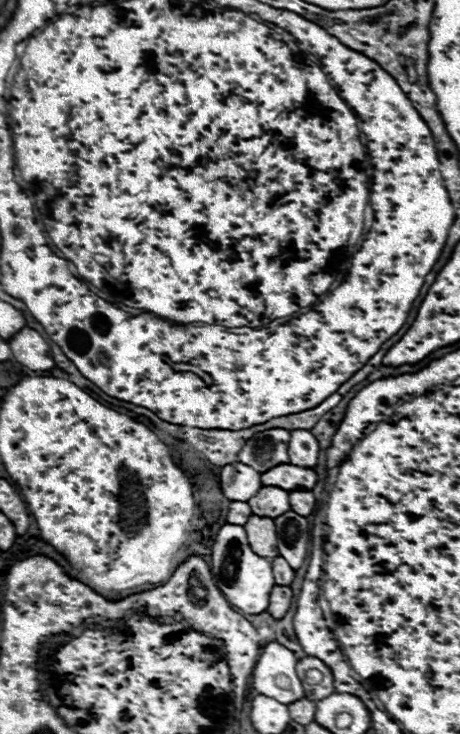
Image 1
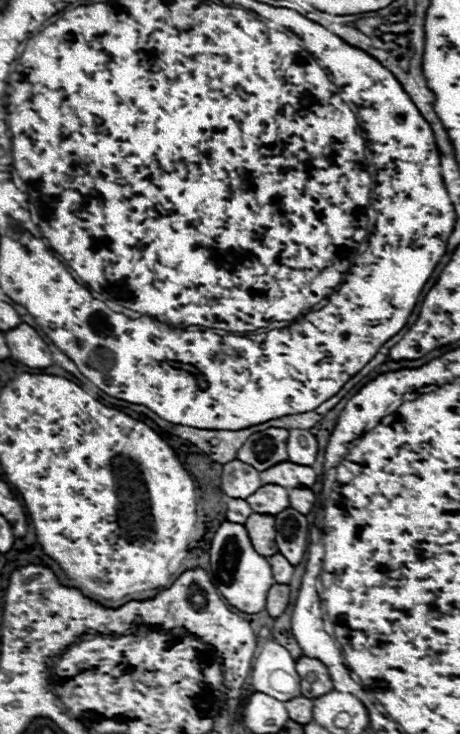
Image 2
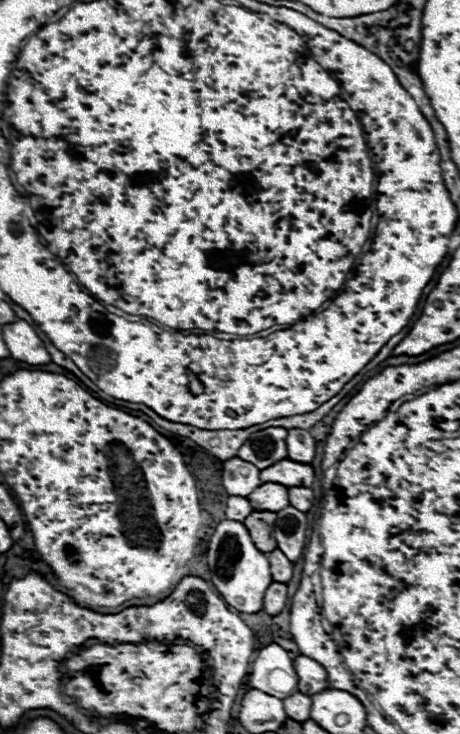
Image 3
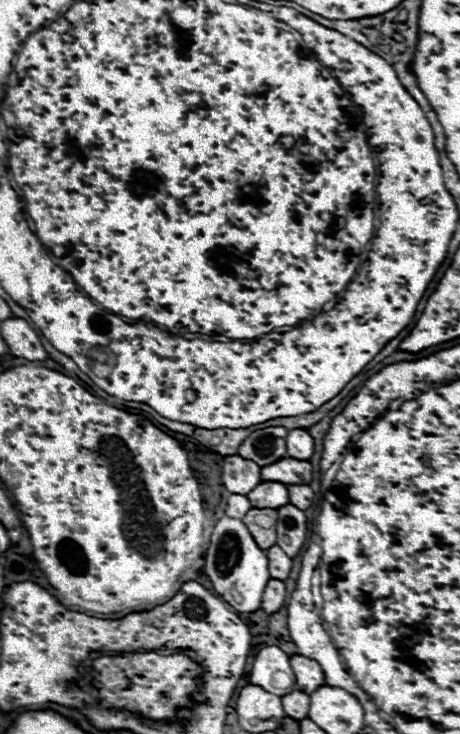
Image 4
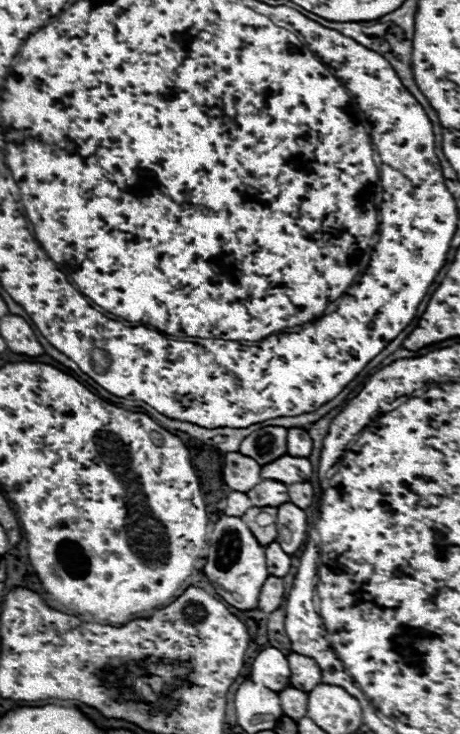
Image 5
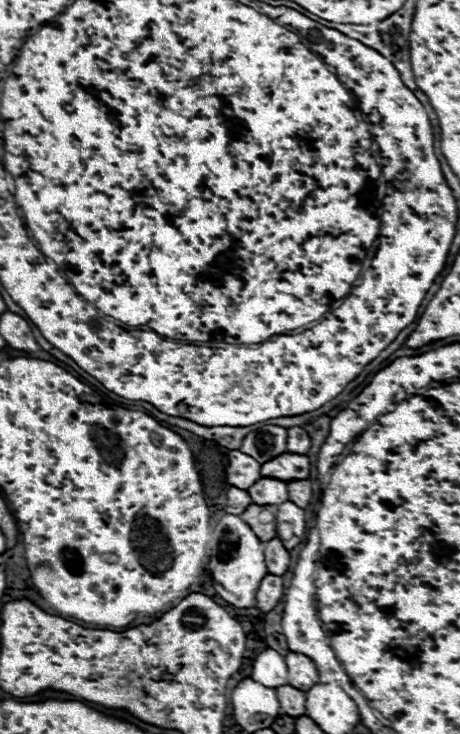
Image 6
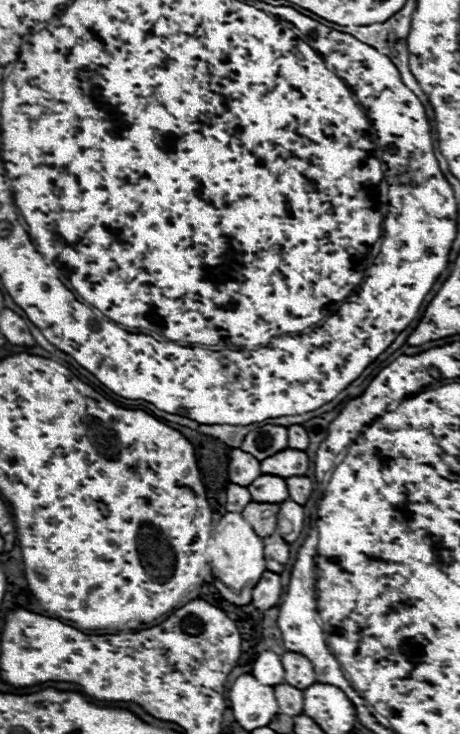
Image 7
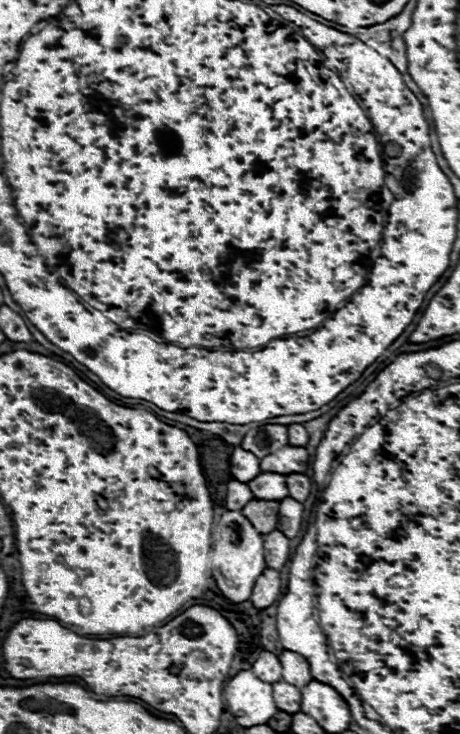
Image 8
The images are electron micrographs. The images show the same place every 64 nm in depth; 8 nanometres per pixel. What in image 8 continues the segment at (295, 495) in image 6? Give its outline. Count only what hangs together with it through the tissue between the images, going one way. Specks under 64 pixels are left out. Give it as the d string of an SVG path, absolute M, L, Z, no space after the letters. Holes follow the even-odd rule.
M288 474L286 482L288 482L290 498L294 498L296 502L304 502L310 496L312 482L310 482L308 476L304 476L304 474Z

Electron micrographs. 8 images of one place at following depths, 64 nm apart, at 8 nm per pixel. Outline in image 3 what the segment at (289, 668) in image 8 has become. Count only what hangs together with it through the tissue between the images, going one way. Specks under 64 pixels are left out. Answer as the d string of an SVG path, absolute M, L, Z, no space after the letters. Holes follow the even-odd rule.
M306 656L294 658L294 670L298 672L298 692L312 696L312 694L318 694L328 688L326 686L328 674L326 674L324 666L314 662L312 658L306 658Z

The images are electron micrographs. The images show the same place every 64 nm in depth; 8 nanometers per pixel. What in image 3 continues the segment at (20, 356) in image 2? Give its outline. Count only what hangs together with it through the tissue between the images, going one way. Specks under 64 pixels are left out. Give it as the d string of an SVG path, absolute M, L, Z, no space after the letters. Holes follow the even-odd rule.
M16 320L14 324L6 324L2 326L2 334L12 358L30 366L42 366L50 362L50 354L46 352L44 342L28 322Z

